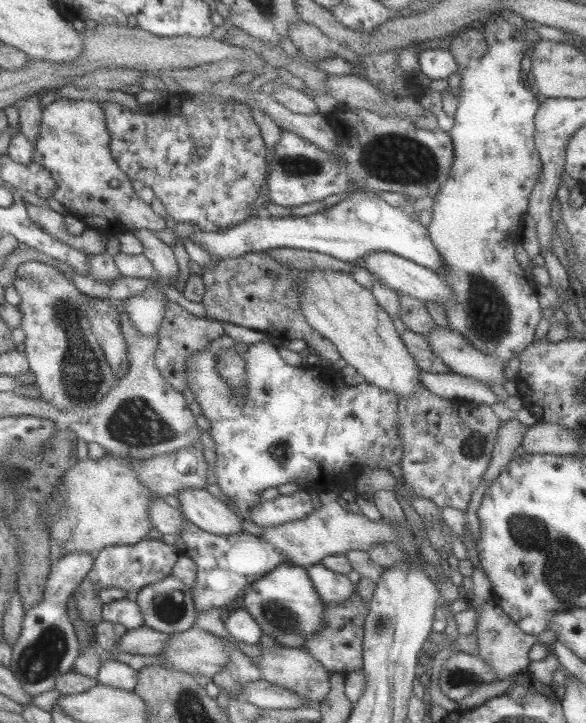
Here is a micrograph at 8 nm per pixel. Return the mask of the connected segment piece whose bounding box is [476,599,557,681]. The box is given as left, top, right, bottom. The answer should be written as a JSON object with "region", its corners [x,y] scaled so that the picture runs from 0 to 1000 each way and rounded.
{"region":[[[841,828],[824,831],[814,841],[816,859],[812,863],[814,874],[814,907],[836,921],[836,927],[845,929],[850,941],[858,941],[874,932],[886,931],[899,924],[903,909],[899,902],[913,889],[928,889],[940,892],[951,880],[947,874],[930,870],[918,878],[904,878],[889,873],[886,867],[858,846],[853,838]]]}

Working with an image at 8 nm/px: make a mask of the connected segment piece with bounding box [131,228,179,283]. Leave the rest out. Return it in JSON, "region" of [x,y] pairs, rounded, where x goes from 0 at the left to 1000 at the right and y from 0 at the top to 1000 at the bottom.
{"region":[[[234,315],[224,321],[244,337],[246,354],[263,362],[266,373],[271,376],[270,385],[297,387],[299,391],[305,380],[305,365],[295,351],[294,340],[285,340],[263,320]]]}

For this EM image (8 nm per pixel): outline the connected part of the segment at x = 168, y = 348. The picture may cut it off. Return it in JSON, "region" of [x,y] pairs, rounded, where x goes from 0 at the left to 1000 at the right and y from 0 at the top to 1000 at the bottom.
{"region":[[[288,416],[282,426],[282,440],[270,459],[270,487],[266,488],[266,506],[282,521],[304,541],[319,546],[326,544],[324,523],[319,521],[317,502],[336,487],[348,487],[367,469],[377,467],[384,462],[384,450],[374,443],[350,438],[336,438]]]}

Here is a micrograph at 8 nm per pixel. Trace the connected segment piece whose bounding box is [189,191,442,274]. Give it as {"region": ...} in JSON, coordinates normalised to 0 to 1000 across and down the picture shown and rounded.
{"region":[[[606,264],[606,267],[584,271],[584,277],[573,284],[561,286],[548,293],[534,295],[529,299],[490,299],[483,302],[464,302],[457,297],[432,300],[418,304],[411,310],[384,318],[381,321],[333,321],[323,329],[328,335],[340,337],[363,360],[370,357],[410,357],[427,350],[449,350],[451,347],[468,346],[469,343],[514,343],[515,346],[531,346],[548,349],[560,354],[568,354],[587,362],[606,362],[618,360],[623,354],[637,349],[664,349],[676,354],[684,354],[706,365],[722,368],[744,379],[754,379],[754,361],[741,339],[732,331],[730,320],[718,313],[713,306],[701,306],[686,289],[674,288],[655,278],[650,272],[637,270],[633,264]]]}

